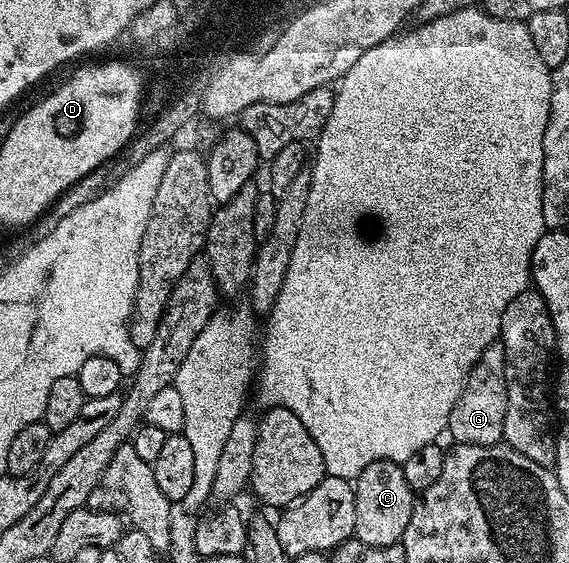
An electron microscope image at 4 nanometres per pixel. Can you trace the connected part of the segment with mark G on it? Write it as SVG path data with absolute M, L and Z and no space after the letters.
M497 342L486 346L469 370L462 394L450 410L447 435L453 436L456 444L473 444L474 446L490 446L499 444L504 438L504 419L508 409L506 394L506 354L503 344Z

